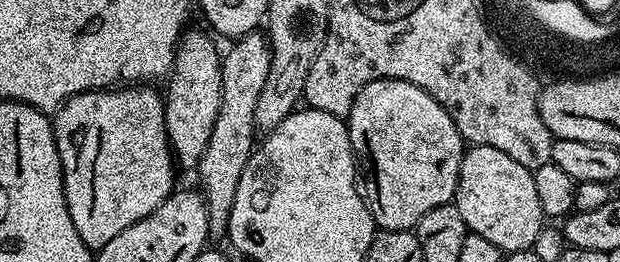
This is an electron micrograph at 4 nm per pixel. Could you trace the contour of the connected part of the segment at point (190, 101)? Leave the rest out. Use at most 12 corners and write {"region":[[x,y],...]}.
{"region":[[187,29],[165,80],[179,168],[197,168],[220,114],[222,55]]}

